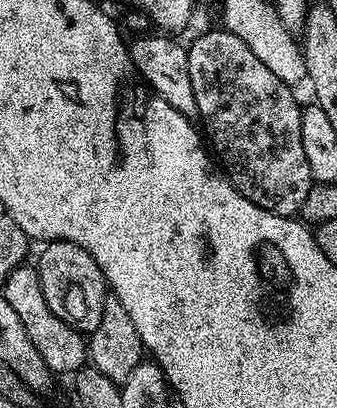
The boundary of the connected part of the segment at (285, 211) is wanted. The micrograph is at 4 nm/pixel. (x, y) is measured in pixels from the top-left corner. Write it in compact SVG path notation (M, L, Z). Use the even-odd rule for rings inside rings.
M217 27L215 31L209 31L201 34L192 44L188 44L188 65L189 74L191 76L191 84L193 85L193 93L195 93L195 101L197 101L198 118L207 126L207 139L214 151L214 154L221 159L225 169L224 172L233 186L236 187L240 194L245 199L251 200L257 207L263 207L264 210L269 210L272 213L281 216L294 216L300 212L304 199L307 199L307 193L310 187L315 183L311 175L310 168L307 162L307 155L304 154L303 139L302 139L302 106L297 103L296 97L293 95L292 86L285 84L279 77L274 75L272 71L266 67L264 63L247 47L247 44L239 39L237 35L226 31L224 28Z

